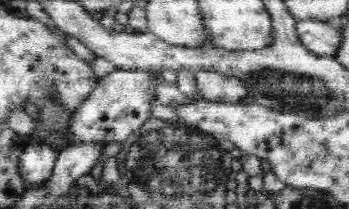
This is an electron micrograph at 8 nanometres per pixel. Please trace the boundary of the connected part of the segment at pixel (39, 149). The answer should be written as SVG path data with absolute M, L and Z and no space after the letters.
M32 143L22 151L18 162L18 169L20 169L20 175L26 181L26 190L40 190L42 186L46 186L50 182L58 155L58 150L54 150L48 144L40 143Z

